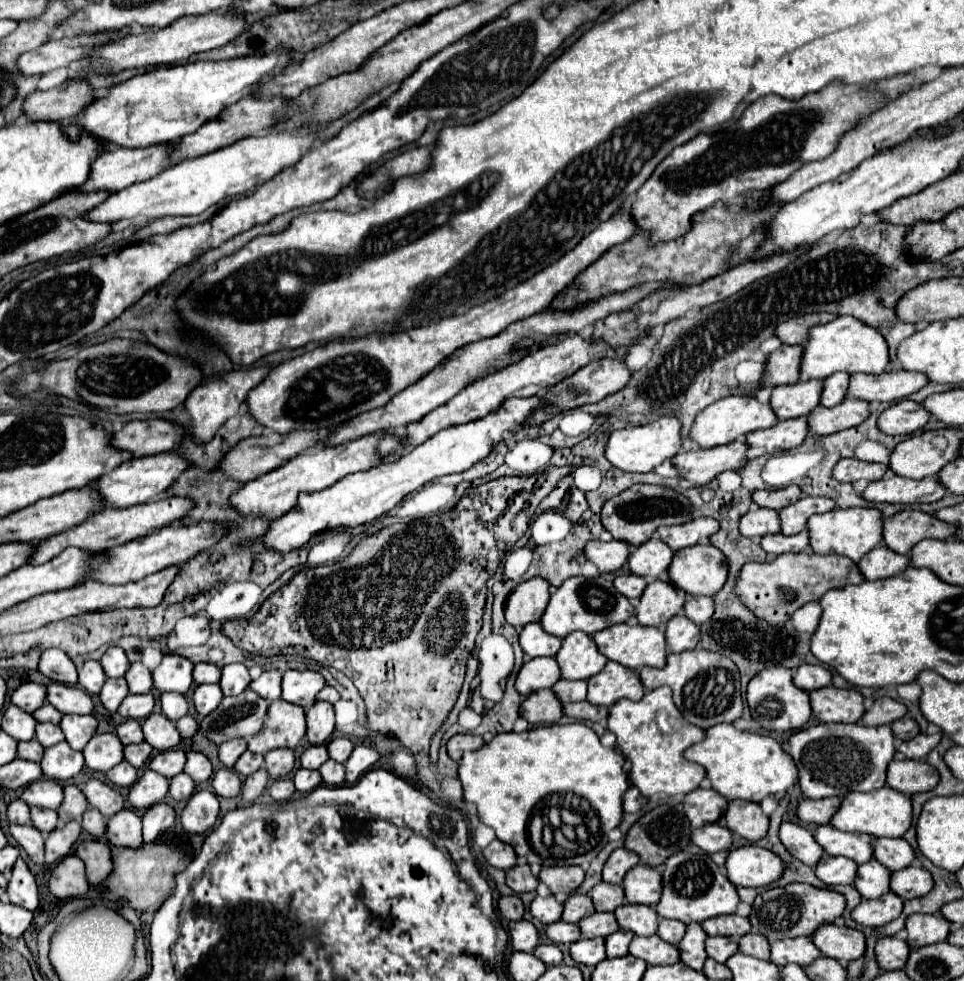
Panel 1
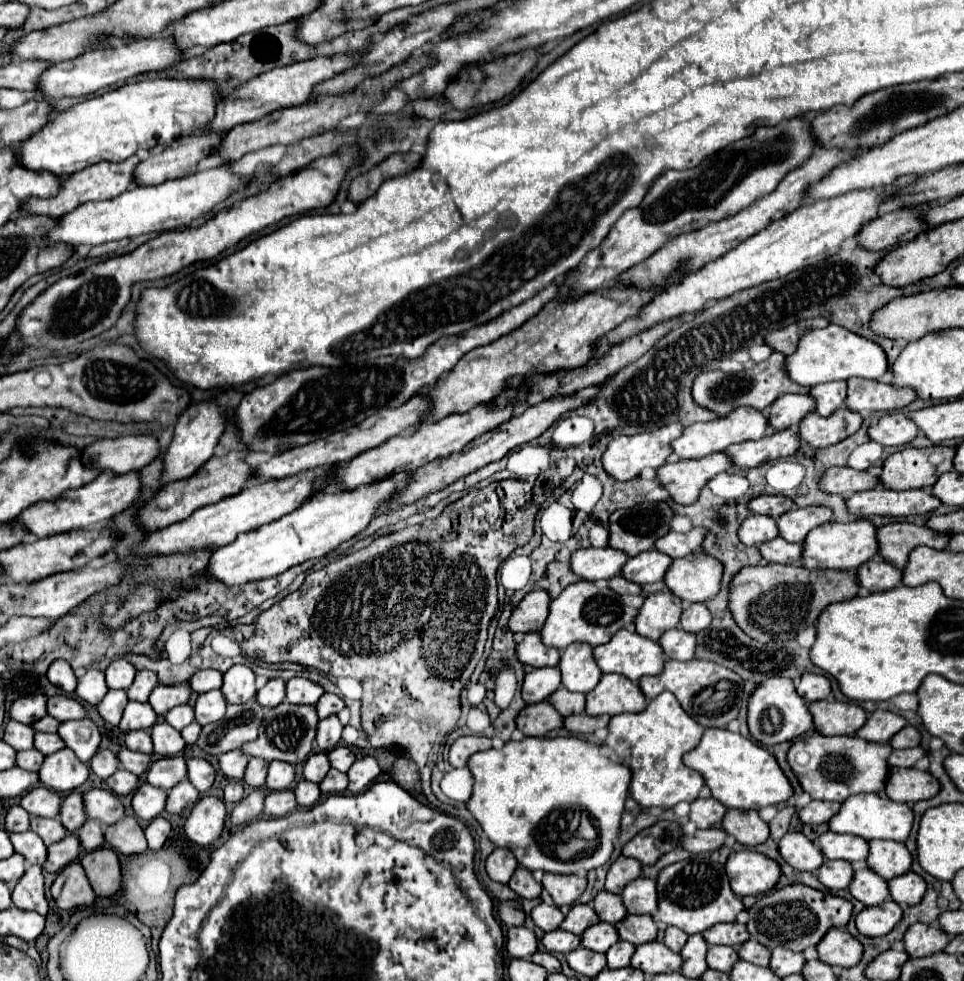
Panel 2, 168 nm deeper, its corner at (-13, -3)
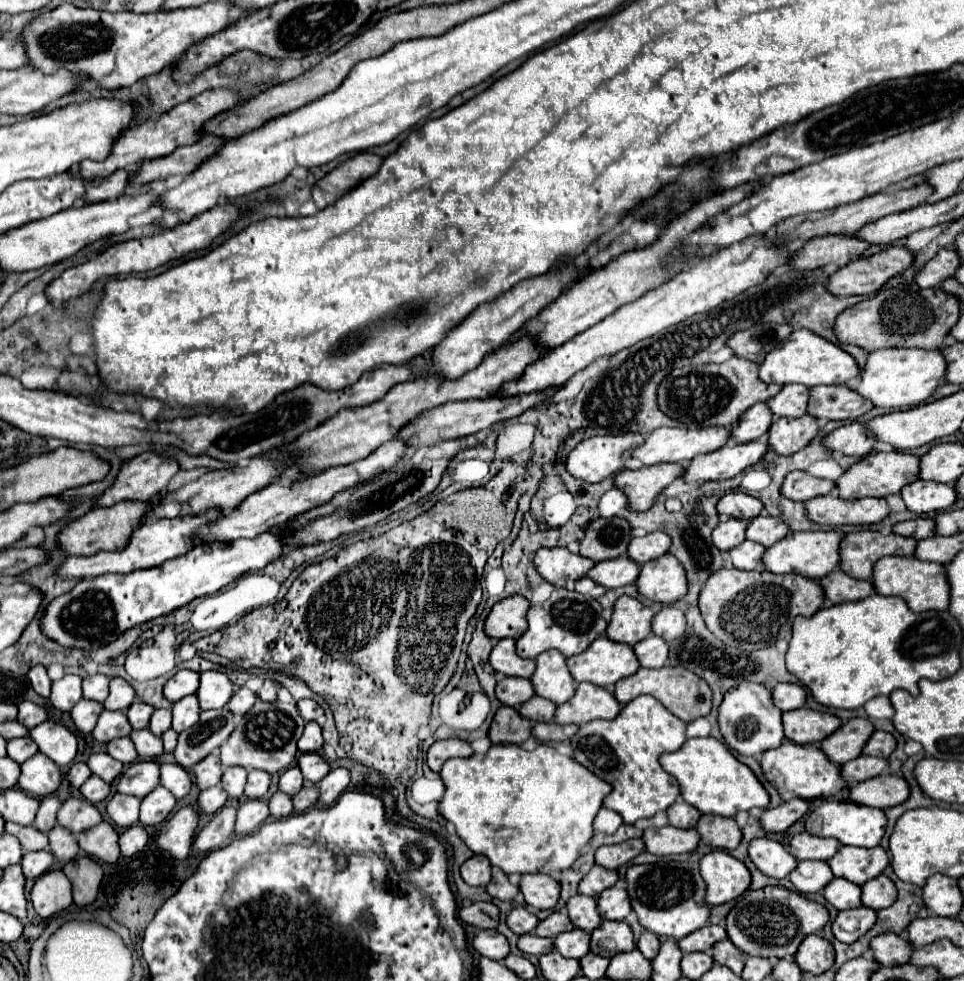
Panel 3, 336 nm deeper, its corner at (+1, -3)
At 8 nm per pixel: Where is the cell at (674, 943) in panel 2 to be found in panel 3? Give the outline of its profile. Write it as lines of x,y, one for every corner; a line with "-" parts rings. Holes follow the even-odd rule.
644,931
636,943
636,947
640,949
640,953
646,957
646,959
654,959
656,953
658,953
658,947
660,947
660,941
654,933
650,931

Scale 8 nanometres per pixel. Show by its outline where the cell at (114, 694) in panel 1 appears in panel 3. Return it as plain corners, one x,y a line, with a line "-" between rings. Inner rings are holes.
82,699
82,701
70,711
70,717
72,717
72,721
74,721
74,725
76,725
78,731
82,731
82,733
90,733
90,731
94,729
96,719
98,719
98,715
100,715
102,709
104,709
102,703

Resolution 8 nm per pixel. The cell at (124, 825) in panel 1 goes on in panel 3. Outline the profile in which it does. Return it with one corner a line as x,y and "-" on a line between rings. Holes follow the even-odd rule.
102,821
100,825
80,833
78,835
78,847
86,855
100,859
104,863
116,863
116,859
120,857
118,833
106,821

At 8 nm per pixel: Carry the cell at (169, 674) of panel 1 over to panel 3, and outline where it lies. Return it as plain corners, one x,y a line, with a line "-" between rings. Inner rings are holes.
134,701
132,707
126,711
126,717
128,717
128,723
132,725
132,729
144,729
144,727
148,727
152,711
154,711
152,705

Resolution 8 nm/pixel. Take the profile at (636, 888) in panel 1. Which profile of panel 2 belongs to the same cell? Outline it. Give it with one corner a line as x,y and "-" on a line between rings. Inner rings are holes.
638,877
638,879
630,881
622,893
622,901
624,901
628,913
652,915
658,909
656,881
650,877

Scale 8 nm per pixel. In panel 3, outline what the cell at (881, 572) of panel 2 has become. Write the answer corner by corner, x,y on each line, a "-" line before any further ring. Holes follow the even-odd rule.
834,569
824,579
820,579
820,585
824,589
824,597
830,603
844,603
844,601
860,601
862,597
868,597
874,593
870,581
856,581
848,577
844,571

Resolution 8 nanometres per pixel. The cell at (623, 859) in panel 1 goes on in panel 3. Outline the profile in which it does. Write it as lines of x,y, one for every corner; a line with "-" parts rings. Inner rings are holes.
594,865
590,869
590,873
584,875
584,879
580,881
578,893
580,895
590,895
590,897
598,899
602,895
602,891
612,887
616,881
618,881
618,873
616,871
610,871
610,869

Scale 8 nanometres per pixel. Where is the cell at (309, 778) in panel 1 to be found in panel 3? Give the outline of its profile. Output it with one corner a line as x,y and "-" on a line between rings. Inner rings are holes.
278,791
278,793
274,793
274,795
270,797
268,809
270,809
270,815
272,815
274,819
282,819
282,817
288,817
288,815
292,813
294,805
292,805
292,799
290,799
288,795
284,795
284,793

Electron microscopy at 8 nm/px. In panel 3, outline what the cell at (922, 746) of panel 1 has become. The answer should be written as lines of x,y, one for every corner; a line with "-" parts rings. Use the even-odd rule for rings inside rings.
860,755
858,759
852,759
852,761
842,765
842,779
846,781
846,787
850,789
852,785
856,785
860,781
866,781
866,779
872,779
872,777
880,775
886,769
888,769
886,759

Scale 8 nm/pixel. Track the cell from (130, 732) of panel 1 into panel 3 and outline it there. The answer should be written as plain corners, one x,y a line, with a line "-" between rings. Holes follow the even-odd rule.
120,737
120,739
114,739
108,743
108,755
114,757
116,761
124,763
124,765
130,765
138,759
138,753
134,749
134,743
130,737

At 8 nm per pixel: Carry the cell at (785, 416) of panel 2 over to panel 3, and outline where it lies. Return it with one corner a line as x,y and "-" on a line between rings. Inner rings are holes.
762,403
752,405
748,411
744,411
744,417
740,417
738,425
730,429
732,441
734,443
748,443
748,441
762,437
770,429
772,419
774,417
772,417
766,403
764,405

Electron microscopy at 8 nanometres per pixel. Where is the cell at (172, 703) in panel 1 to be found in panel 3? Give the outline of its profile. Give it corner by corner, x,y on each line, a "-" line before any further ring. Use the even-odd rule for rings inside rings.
156,709
150,717
150,725
148,729
156,735
162,735
164,731
168,731
172,725
172,713
168,709

